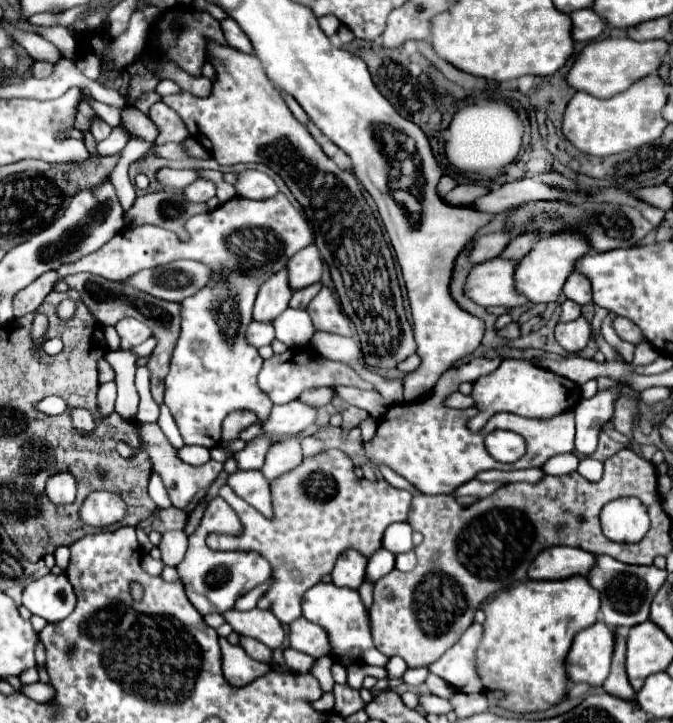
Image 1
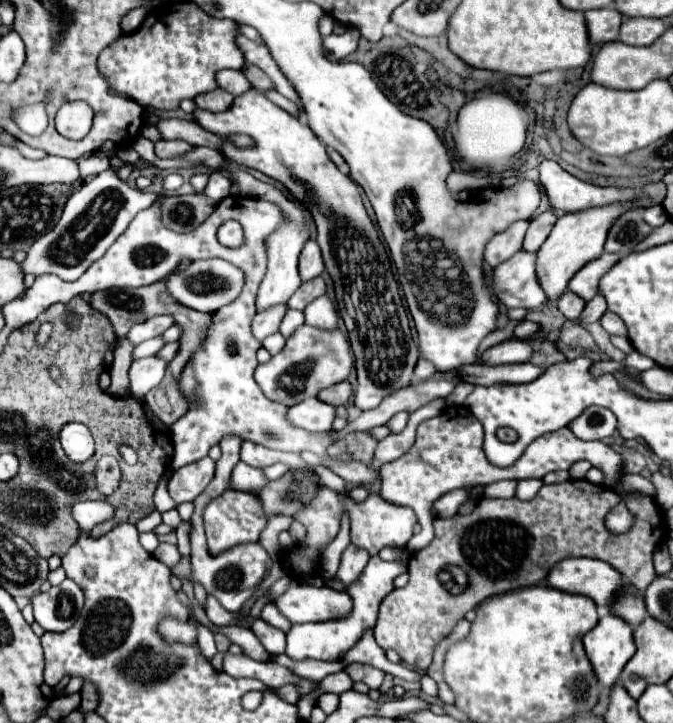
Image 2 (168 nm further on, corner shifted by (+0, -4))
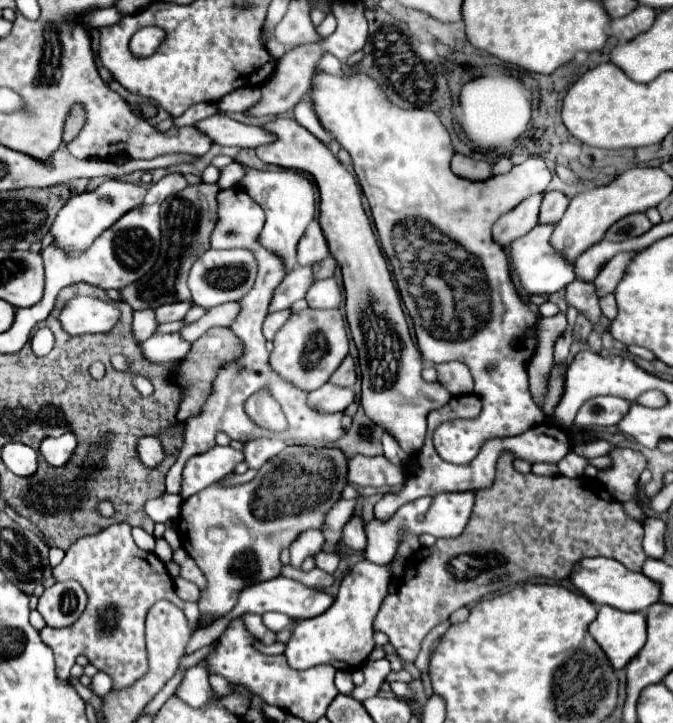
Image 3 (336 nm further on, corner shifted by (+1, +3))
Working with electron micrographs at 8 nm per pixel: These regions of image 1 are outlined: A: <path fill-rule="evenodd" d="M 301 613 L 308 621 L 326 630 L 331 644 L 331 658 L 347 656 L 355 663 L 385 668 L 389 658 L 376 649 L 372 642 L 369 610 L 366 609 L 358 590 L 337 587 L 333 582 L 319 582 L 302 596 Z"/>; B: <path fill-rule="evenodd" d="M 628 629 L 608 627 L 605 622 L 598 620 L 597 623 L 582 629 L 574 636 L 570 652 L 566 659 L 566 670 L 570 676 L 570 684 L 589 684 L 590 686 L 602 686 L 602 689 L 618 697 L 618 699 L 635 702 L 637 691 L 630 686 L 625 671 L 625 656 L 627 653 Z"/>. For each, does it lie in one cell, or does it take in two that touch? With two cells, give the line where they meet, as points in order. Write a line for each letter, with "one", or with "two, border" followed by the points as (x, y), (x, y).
A: one
B: two, border (615, 628), (610, 668), (607, 677), (601, 683), (602, 685)

